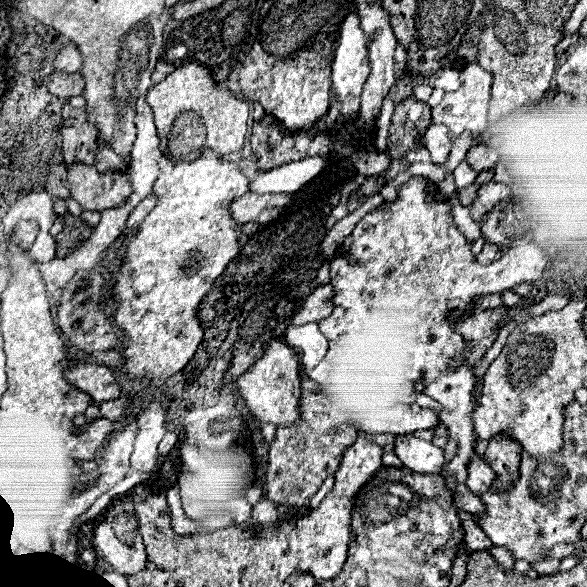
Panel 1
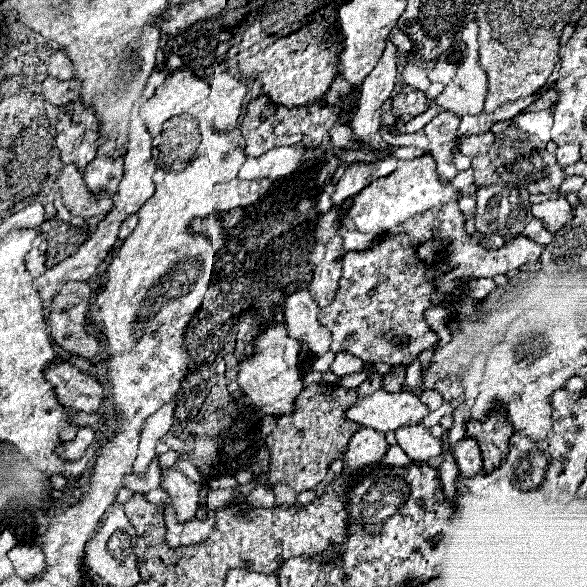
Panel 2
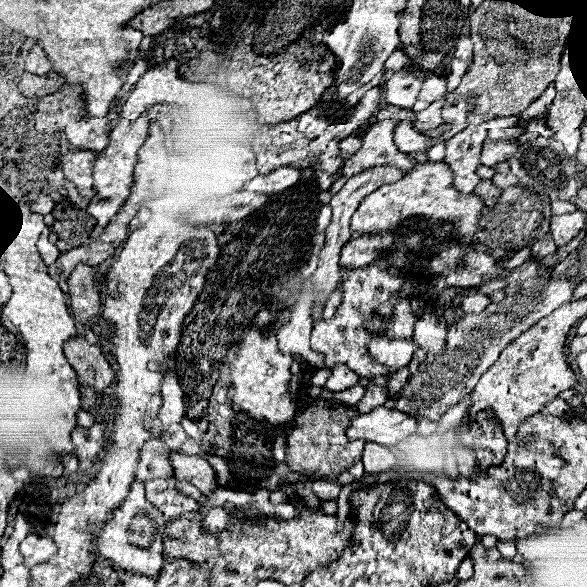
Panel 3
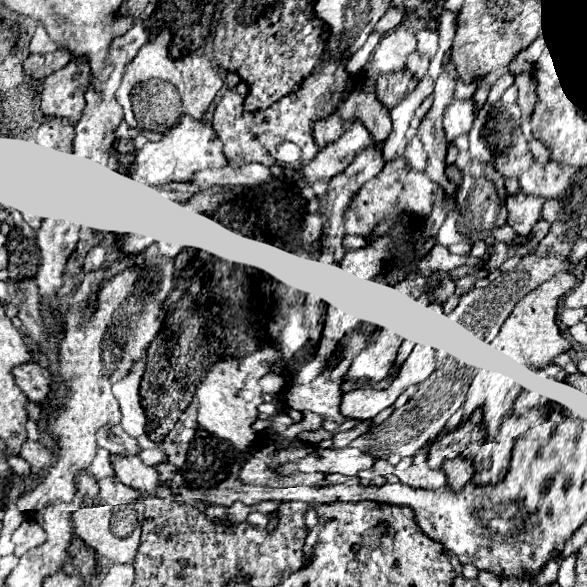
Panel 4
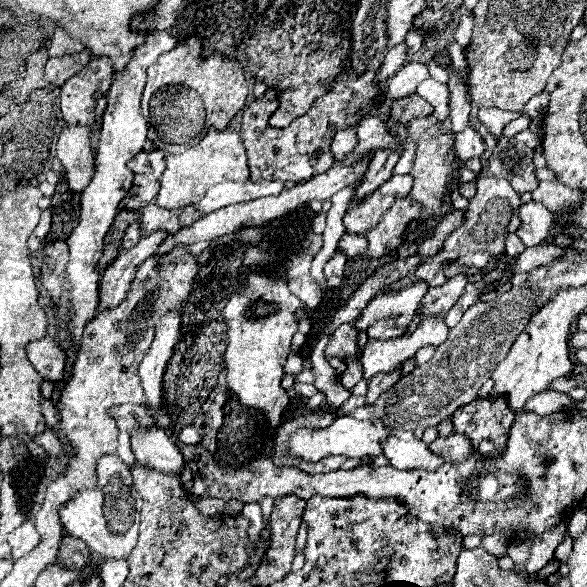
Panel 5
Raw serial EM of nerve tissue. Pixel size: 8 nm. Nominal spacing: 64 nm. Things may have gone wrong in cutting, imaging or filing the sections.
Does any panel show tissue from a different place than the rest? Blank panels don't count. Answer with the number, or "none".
none

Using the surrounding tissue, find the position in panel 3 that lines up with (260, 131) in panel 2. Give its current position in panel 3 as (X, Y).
(273, 146)

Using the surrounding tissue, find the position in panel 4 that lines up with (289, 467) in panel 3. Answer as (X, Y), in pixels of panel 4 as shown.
(240, 484)

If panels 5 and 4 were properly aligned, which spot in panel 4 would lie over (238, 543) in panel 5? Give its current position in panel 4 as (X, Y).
(243, 546)

